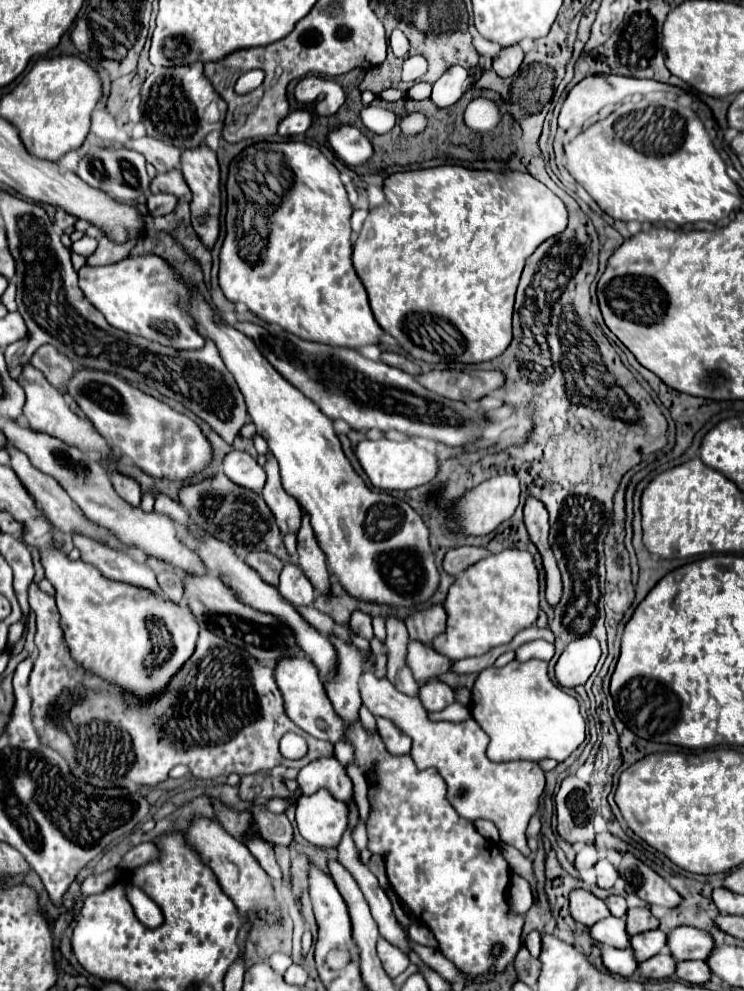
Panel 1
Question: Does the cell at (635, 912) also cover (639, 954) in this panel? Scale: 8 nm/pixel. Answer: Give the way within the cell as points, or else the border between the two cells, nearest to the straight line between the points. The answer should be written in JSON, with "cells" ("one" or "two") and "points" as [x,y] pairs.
{"cells":"two","points":[[629,936],[638,935],[638,933],[645,933],[646,931],[651,931],[658,928]]}

